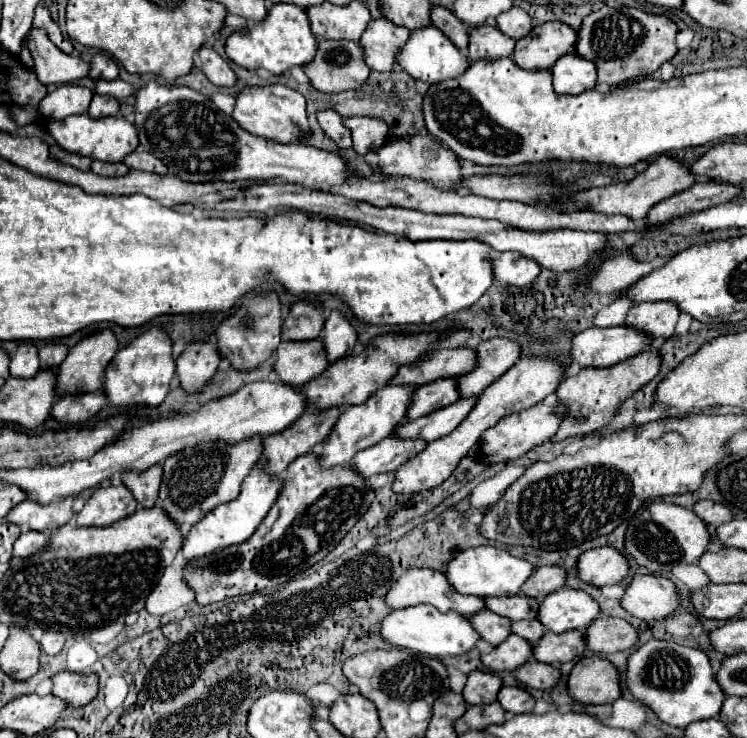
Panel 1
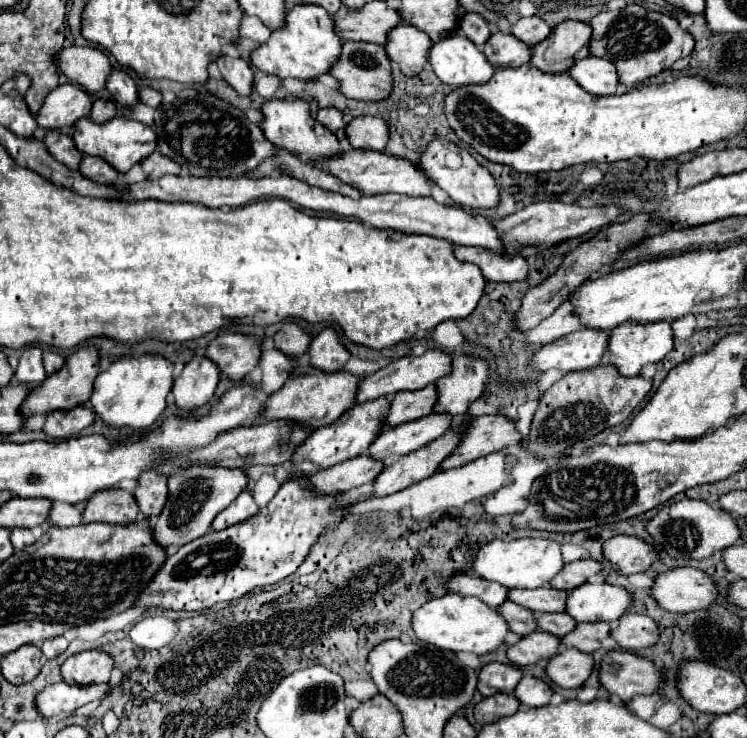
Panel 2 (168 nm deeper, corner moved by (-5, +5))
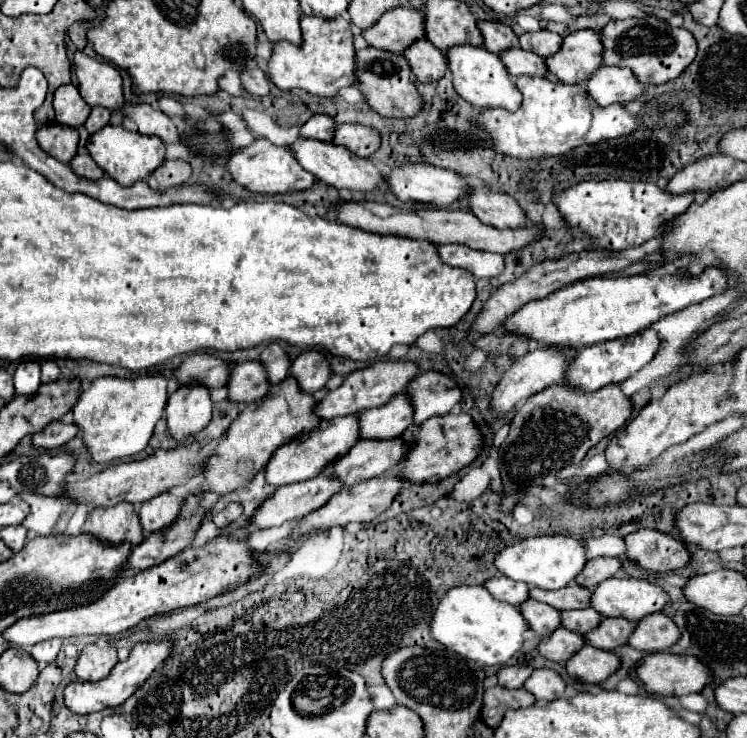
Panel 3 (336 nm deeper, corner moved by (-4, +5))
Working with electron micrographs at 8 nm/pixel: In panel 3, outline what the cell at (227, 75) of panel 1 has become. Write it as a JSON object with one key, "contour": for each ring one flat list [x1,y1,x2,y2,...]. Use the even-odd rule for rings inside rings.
{"contour":[[249,67,247,71,241,73,241,81,243,81,245,91,249,91,251,95,257,95,257,97,269,95,269,79,261,69]]}

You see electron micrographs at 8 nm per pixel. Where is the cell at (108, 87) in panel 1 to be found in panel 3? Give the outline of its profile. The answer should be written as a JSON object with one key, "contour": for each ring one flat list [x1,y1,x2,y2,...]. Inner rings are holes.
{"contour":[[165,95,165,97,159,99,159,109,161,109,165,115,169,115,169,117,187,117,187,113,185,113,183,107,181,107,181,103,179,103,177,99,169,97,169,95]]}

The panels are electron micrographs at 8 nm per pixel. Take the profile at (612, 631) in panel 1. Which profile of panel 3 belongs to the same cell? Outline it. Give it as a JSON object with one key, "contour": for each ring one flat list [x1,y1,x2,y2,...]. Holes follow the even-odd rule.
{"contour":[[665,613,647,615,647,619,639,621,639,627,631,633,629,645,637,651,657,653,673,647,681,639,679,627]]}

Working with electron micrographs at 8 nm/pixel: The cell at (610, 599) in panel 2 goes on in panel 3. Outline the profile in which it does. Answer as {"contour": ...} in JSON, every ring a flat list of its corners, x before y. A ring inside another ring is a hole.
{"contour":[[611,577,603,581,591,597,591,607,603,617,643,619,661,611,669,603,669,595,645,579]]}

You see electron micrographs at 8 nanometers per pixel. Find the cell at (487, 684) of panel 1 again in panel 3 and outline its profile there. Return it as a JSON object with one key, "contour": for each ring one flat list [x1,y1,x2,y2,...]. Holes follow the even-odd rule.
{"contour":[[515,665,515,667,501,667,501,671,497,673,499,677,499,685,507,687,507,689,519,689,523,687,525,679,533,673,533,667,527,665]]}

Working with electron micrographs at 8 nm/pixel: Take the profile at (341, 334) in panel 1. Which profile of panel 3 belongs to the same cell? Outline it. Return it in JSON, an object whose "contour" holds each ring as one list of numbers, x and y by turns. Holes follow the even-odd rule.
{"contour":[[307,351,301,353,289,367,289,375,297,379,299,389,303,393,315,393,325,387,327,379,331,377,329,363,323,353]]}

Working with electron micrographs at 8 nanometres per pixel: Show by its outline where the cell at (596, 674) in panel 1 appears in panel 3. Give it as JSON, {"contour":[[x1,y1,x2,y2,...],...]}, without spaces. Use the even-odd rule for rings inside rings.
{"contour":[[651,653,651,655,647,655,637,665,637,669,631,673,631,677,641,687,645,687,647,693,661,695,661,697,667,697,667,695,677,695,679,697,679,695,699,693,705,685,713,683,711,669,705,663,701,663,699,659,695,659,691,655,673,655,673,653]]}

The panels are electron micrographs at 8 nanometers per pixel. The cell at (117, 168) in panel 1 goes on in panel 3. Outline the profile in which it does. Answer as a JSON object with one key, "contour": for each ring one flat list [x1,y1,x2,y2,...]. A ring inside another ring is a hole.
{"contour":[[87,153,85,155,75,155,69,165,79,177,85,177,85,179,99,179,99,177,103,177,103,171,95,165,91,155,87,155]]}

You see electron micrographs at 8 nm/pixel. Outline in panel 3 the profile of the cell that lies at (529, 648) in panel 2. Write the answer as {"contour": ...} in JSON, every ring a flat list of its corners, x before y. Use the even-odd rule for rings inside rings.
{"contour":[[559,627,551,637,543,639,539,643,539,653,551,661,565,663,569,661,581,647,585,645,583,635,567,631,565,627]]}

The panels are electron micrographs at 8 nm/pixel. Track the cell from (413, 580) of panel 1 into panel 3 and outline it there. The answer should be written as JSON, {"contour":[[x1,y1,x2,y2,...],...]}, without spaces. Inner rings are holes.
{"contour":[[493,577,485,583,485,587,495,595,495,599,503,599,511,605,521,605,529,599,529,587,521,581,513,581,509,577]]}

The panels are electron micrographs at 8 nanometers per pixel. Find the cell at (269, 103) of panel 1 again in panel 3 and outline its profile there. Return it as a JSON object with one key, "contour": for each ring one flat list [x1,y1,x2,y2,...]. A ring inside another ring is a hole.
{"contour":[[299,137,293,145,291,151,295,153,295,157,299,159,299,163,313,173,317,179,321,179,323,183,335,187,335,189,351,189,351,191,375,191,381,189,383,185,387,185,385,173,371,163,371,159,363,159,357,155,351,155,351,151,347,151,345,147,333,145,333,143,319,143,317,139,303,139]]}

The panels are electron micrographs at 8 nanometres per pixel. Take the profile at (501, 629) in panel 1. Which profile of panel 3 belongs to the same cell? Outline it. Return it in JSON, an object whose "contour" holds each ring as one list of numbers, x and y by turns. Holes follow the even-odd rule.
{"contour":[[529,599,527,603,521,605,521,611,523,611,523,617,527,619,527,623,531,625,531,629,539,637,551,635,561,625,561,611,547,603]]}

